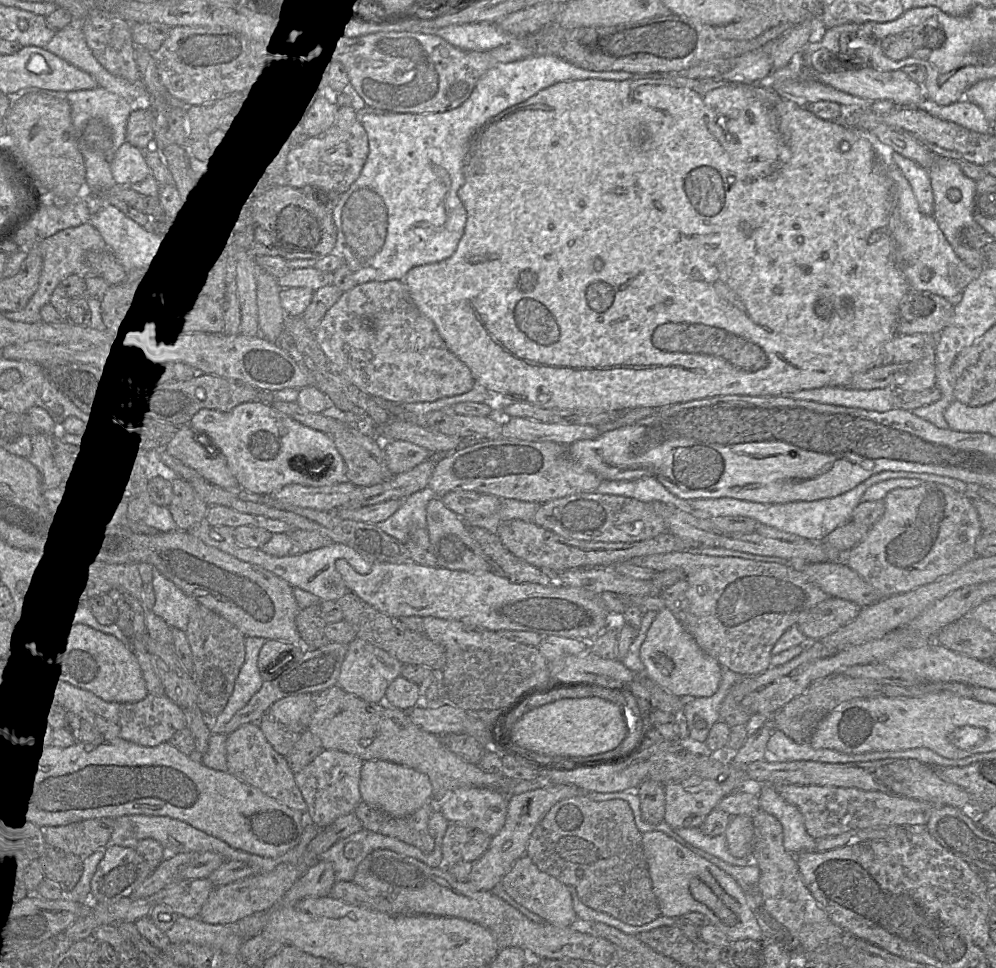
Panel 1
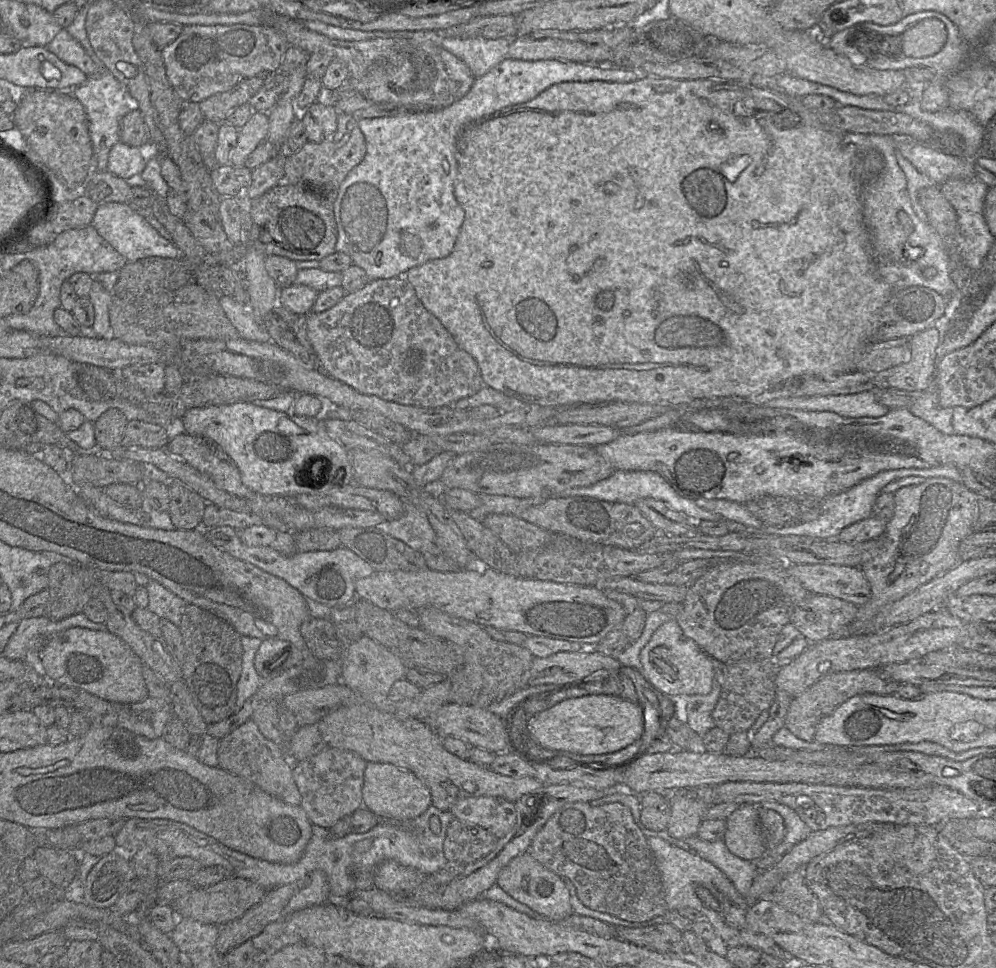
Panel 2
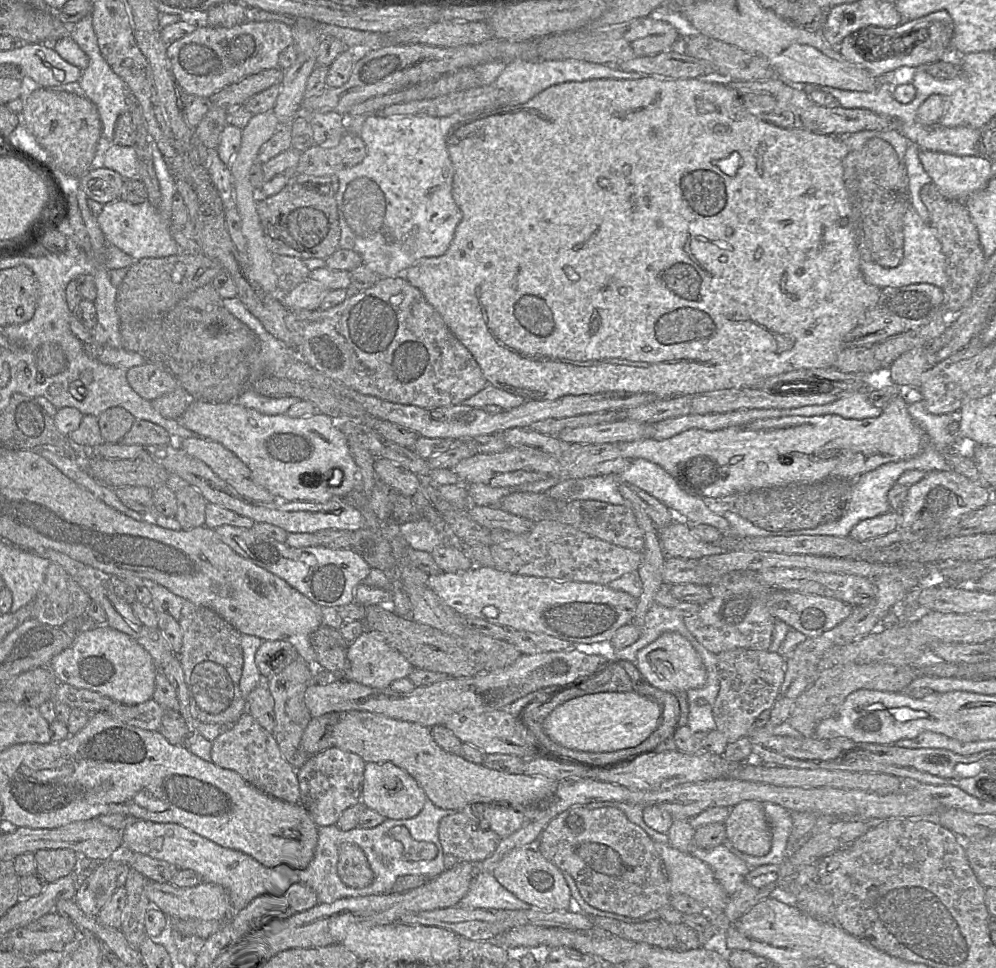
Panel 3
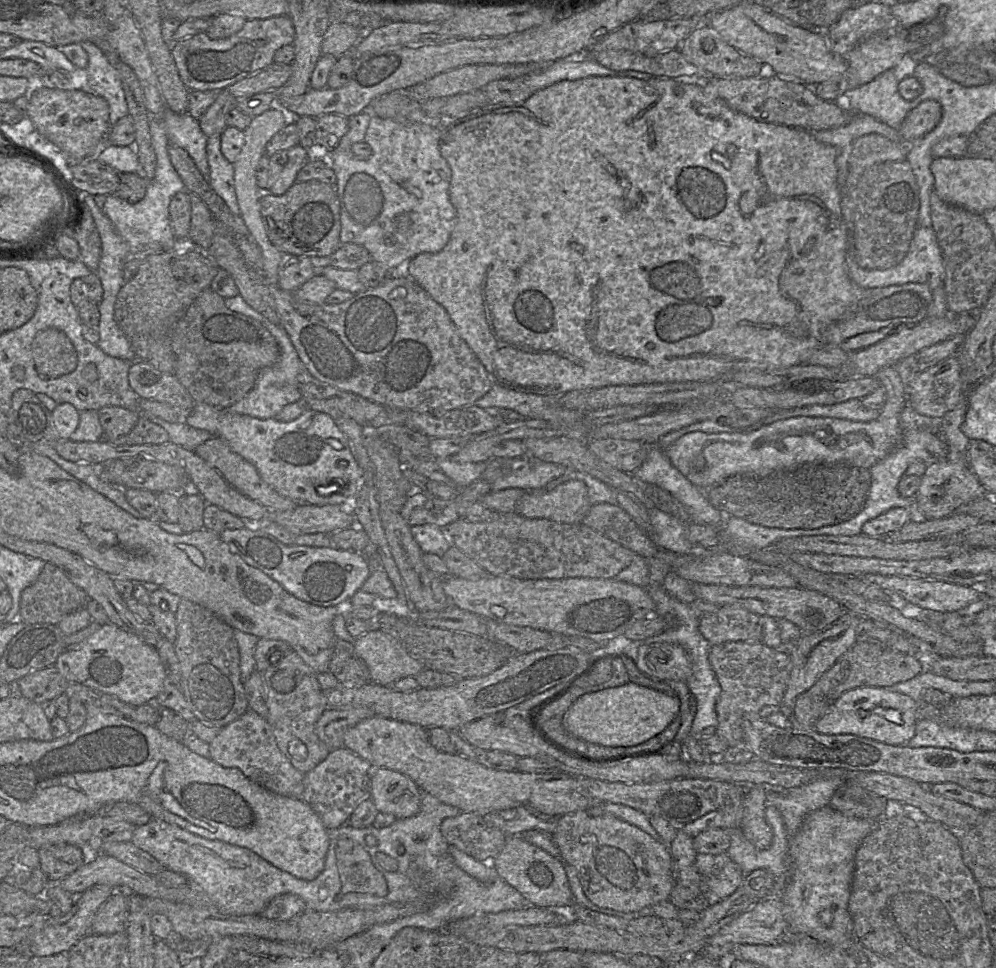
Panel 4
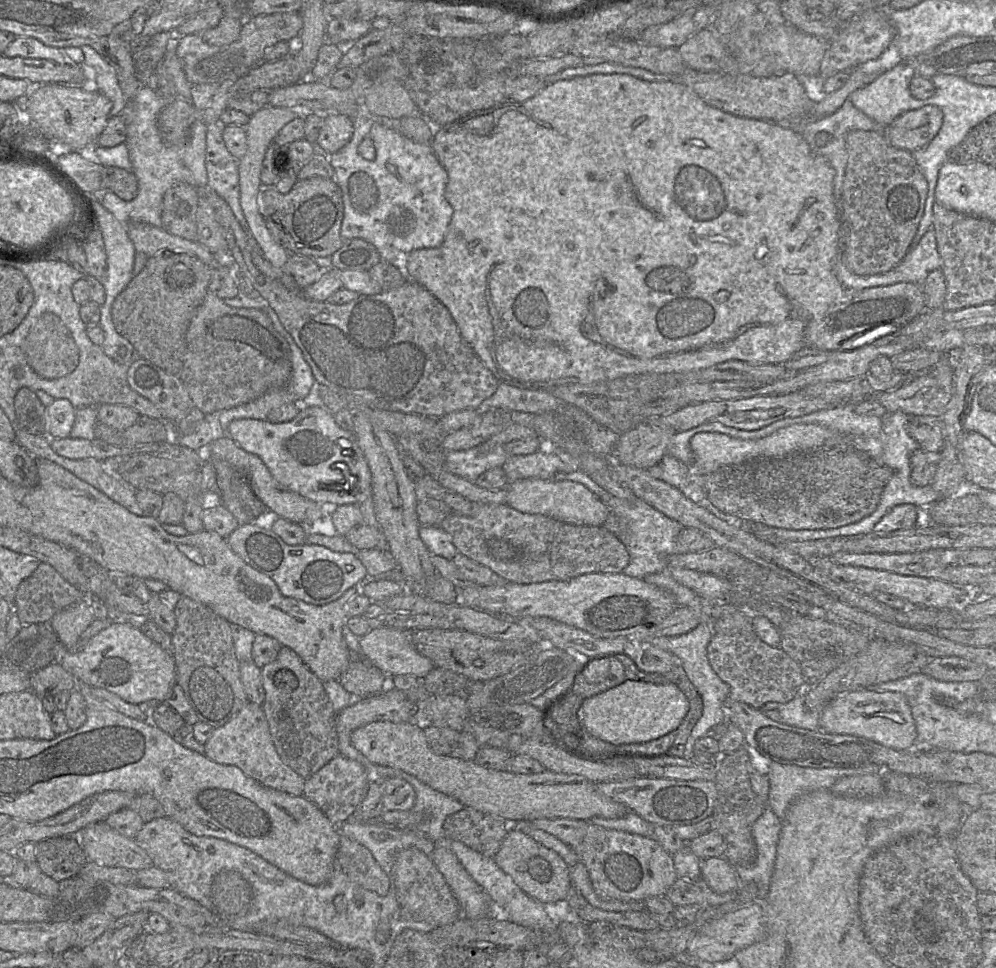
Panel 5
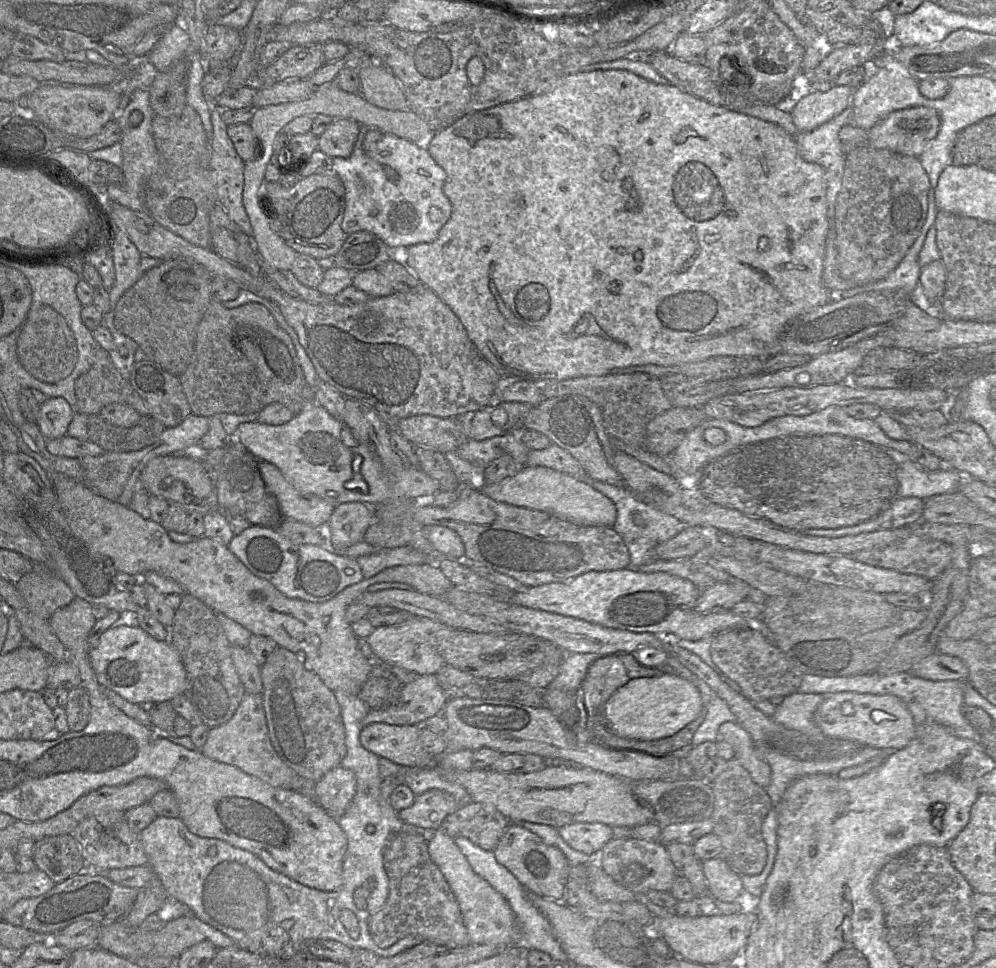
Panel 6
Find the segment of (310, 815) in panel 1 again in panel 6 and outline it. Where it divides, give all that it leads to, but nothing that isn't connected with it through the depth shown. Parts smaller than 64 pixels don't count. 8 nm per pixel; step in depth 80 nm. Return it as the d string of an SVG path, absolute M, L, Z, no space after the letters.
M338 765L315 784L314 799L329 815L338 819L349 807L356 792L355 774Z

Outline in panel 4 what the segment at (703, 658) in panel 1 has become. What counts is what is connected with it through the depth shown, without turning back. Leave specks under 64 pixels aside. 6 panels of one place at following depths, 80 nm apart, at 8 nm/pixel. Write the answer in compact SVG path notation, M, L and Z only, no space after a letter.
M658 642L639 646L636 666L640 672L661 681L686 681L692 672L686 650L674 643Z

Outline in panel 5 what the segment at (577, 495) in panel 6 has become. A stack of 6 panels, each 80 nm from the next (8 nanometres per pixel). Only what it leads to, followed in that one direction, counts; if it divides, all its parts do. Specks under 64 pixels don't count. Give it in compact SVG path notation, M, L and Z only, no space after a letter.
M527 478L509 483L506 488L505 504L511 508L527 514L542 514L573 525L602 526L610 512L609 507L587 487L570 480Z

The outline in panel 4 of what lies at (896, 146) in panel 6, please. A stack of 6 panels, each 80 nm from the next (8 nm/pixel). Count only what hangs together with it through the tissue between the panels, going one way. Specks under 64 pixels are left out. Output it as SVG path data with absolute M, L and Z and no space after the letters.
M925 100L908 113L898 133L907 145L931 132L942 118L942 107L935 100Z

